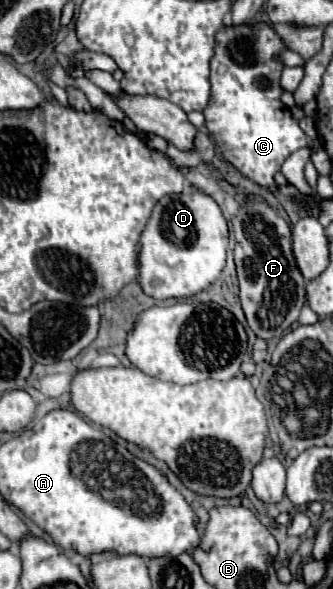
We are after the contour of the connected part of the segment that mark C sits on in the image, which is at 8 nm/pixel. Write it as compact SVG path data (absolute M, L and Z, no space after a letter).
M266 22L224 26L218 30L214 56L210 60L212 96L204 110L206 128L222 158L270 192L276 192L278 188L274 174L282 168L286 158L310 142L292 118L288 106L284 114L284 104L280 100L284 92L280 86L284 64L274 58L278 58L284 48L282 38Z

